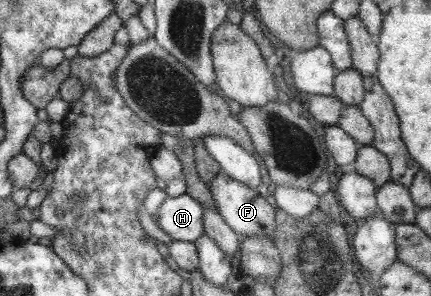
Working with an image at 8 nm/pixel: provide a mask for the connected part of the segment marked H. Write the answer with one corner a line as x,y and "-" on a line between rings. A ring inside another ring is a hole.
190,194
167,196
157,208
157,225
172,240
195,243
206,235
204,209

